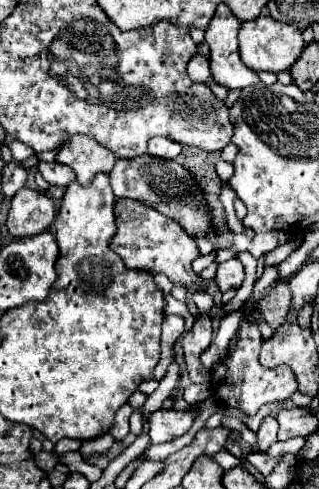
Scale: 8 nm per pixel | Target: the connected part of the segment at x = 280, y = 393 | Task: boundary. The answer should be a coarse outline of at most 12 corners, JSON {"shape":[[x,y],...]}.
{"shape":[[243,318],[213,368],[213,396],[255,416],[297,392],[289,366],[257,360],[263,336]]}

